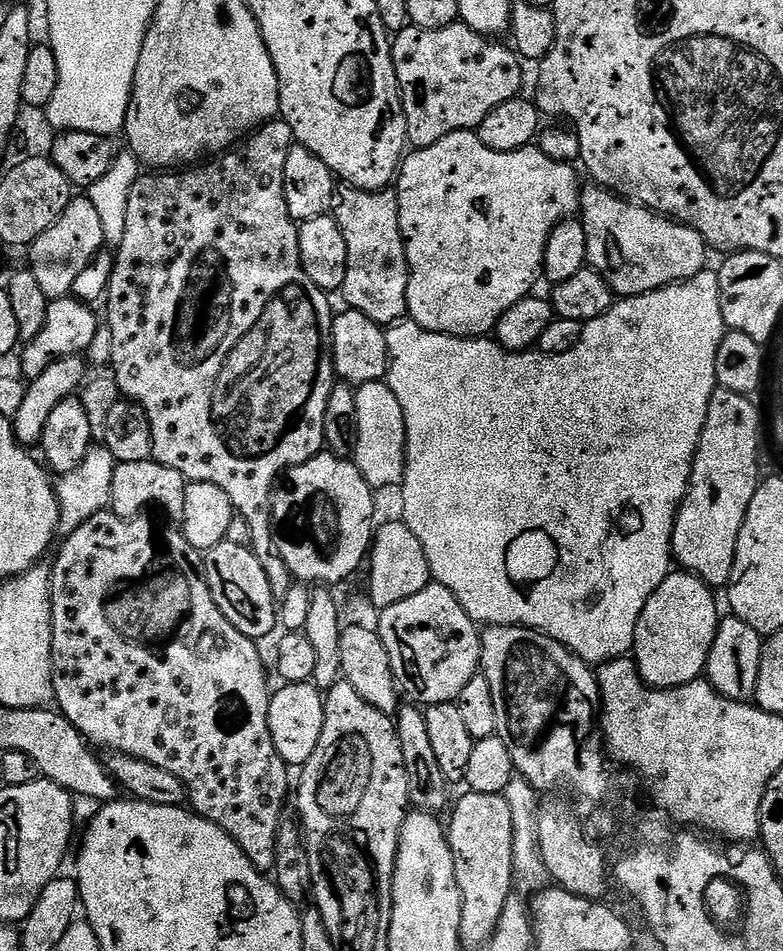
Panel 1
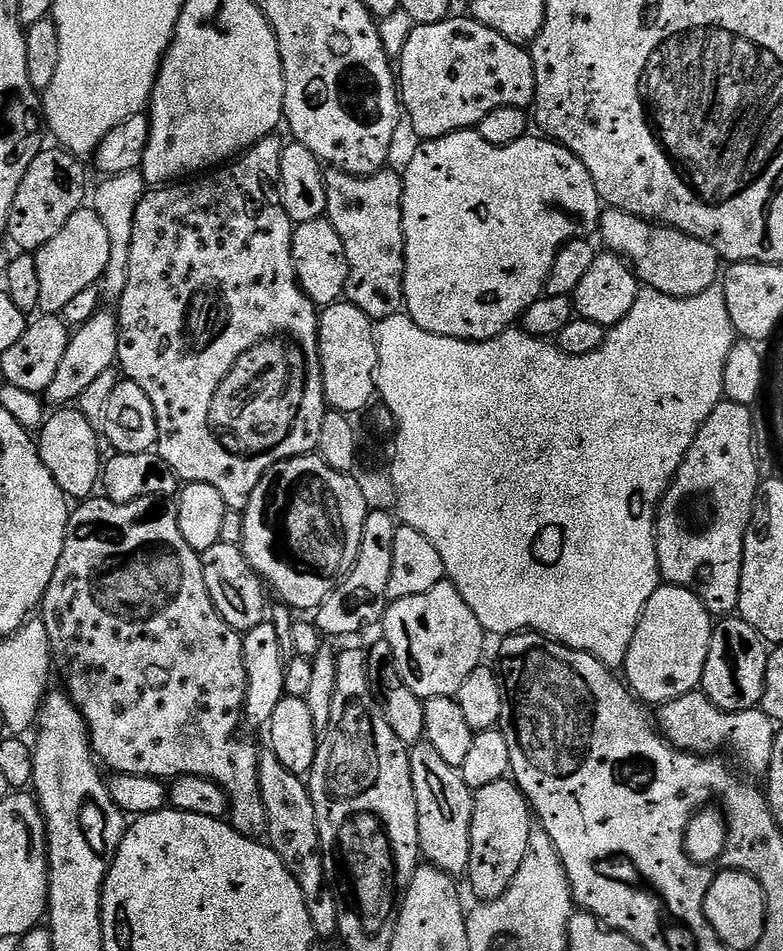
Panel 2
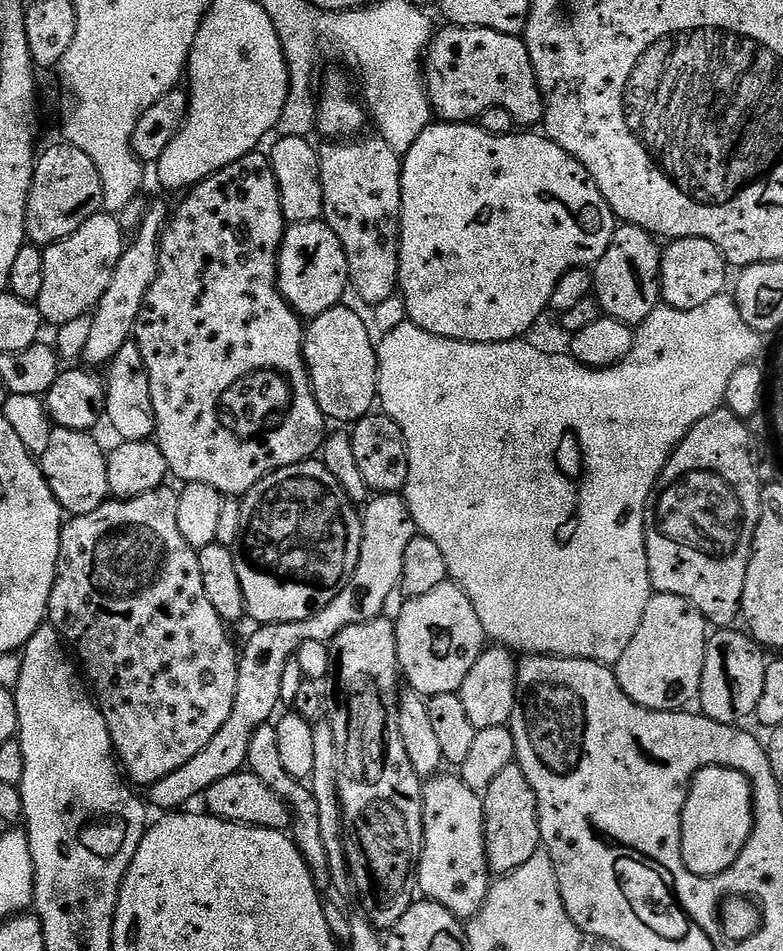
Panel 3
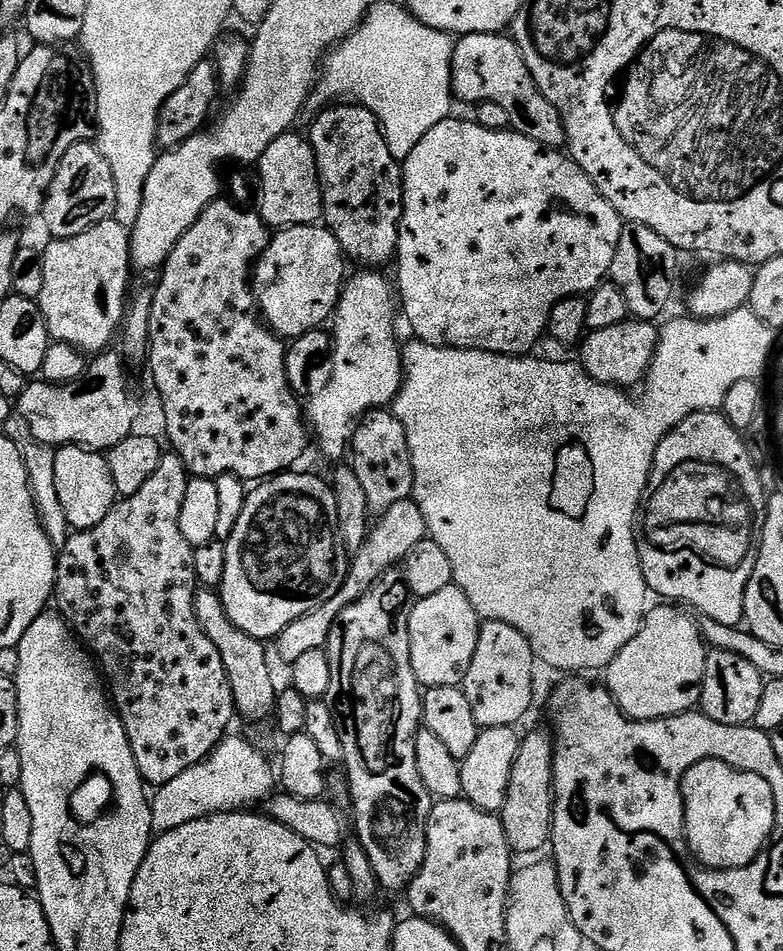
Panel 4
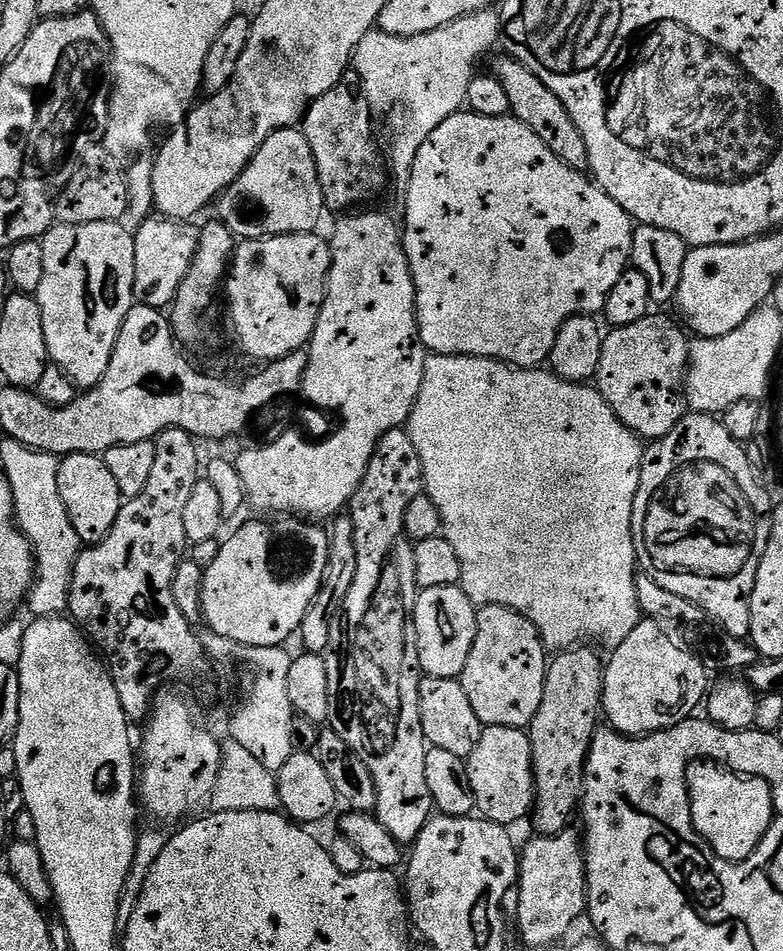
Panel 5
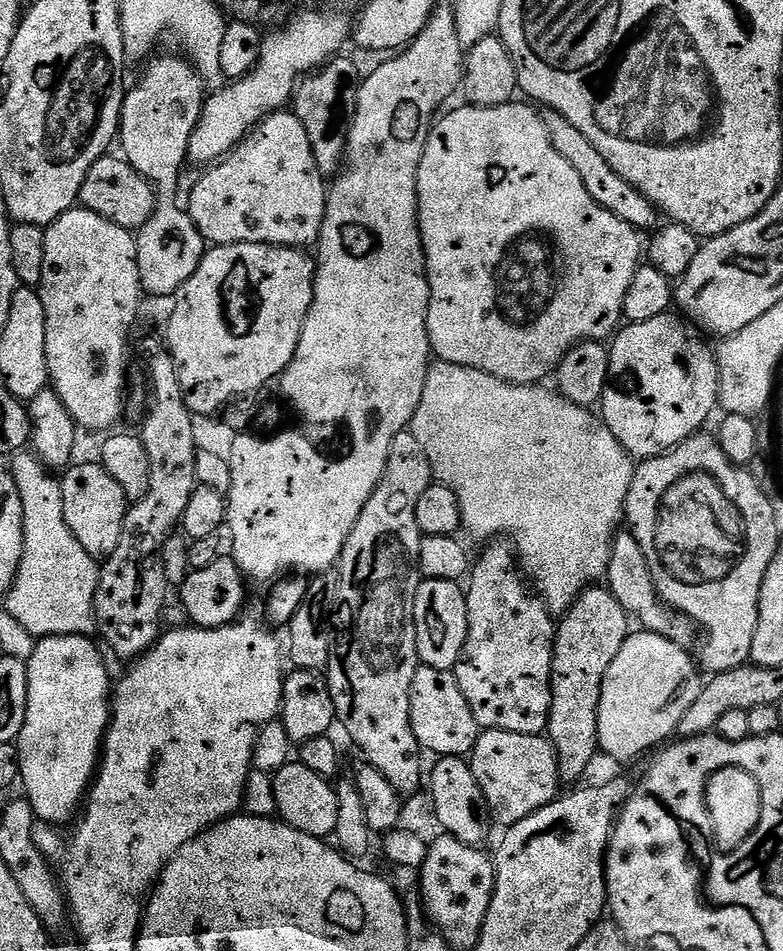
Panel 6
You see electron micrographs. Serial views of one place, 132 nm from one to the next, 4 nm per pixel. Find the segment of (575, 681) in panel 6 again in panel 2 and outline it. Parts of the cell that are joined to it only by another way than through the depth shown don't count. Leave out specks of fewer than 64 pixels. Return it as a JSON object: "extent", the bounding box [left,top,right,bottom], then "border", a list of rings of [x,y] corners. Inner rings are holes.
{"extent":[466,779,534,901],"border":[[[511,779],[490,782],[490,786],[475,789],[466,881],[477,896],[477,901],[496,900],[506,894],[514,874],[518,874],[518,866],[522,866],[522,858],[526,858],[530,830],[534,827],[533,816],[528,799]]]}

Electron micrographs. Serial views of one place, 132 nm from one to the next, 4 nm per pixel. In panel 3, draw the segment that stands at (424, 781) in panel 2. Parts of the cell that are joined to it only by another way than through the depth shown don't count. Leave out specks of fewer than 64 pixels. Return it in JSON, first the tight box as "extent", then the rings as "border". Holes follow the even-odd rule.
{"extent":[416,775,490,922],"border":[[[437,775],[424,784],[424,845],[416,882],[422,896],[461,922],[477,916],[488,897],[490,873],[484,841],[484,801],[455,775]]]}

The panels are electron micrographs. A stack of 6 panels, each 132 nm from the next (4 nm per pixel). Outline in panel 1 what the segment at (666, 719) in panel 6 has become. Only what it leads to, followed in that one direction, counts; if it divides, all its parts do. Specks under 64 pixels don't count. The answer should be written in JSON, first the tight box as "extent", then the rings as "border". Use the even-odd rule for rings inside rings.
{"extent":[631,570,722,688],"border":[[[683,570],[673,571],[664,579],[662,586],[654,590],[638,618],[631,651],[645,684],[654,688],[681,688],[683,684],[699,680],[705,675],[710,646],[714,646],[716,628],[722,619],[722,612],[716,609],[716,600],[712,596],[715,596],[713,589],[703,580]]]}

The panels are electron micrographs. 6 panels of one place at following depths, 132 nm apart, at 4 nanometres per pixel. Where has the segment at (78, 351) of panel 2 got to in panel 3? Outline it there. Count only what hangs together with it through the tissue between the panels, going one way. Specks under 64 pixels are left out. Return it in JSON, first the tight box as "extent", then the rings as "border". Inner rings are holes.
{"extent":[82,204,170,366],"border":[[[156,204],[144,216],[136,237],[131,237],[130,243],[125,247],[122,258],[114,270],[114,278],[106,288],[106,294],[95,306],[91,313],[92,325],[90,338],[86,342],[86,350],[82,357],[83,363],[88,366],[101,364],[107,366],[118,354],[122,346],[133,339],[136,330],[136,319],[144,308],[144,299],[154,282],[160,269],[160,235],[164,232],[164,225],[169,223],[170,208],[164,204]]]}

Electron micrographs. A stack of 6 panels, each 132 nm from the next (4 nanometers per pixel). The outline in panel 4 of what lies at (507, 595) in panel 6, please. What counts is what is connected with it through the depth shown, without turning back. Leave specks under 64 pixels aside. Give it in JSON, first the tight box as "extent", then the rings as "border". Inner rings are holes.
{"extent":[462,620,534,730],"border":[[[497,620],[481,623],[478,646],[474,646],[474,658],[462,685],[466,699],[470,701],[474,722],[478,722],[481,730],[519,725],[519,720],[532,704],[532,664],[534,657],[530,642],[514,630],[514,626]]]}

